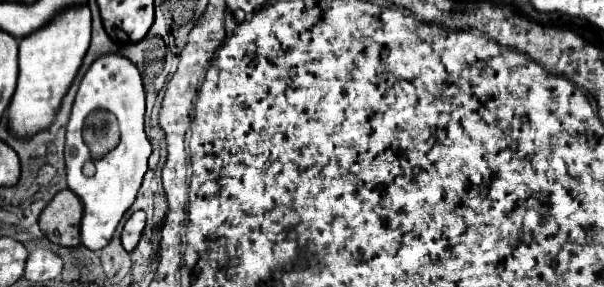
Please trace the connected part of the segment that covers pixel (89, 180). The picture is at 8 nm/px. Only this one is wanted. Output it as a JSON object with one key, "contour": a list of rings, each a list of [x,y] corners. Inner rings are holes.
{"contour":[[[105,54],[89,66],[89,70],[85,72],[79,84],[69,126],[67,126],[67,142],[65,142],[67,184],[69,184],[69,190],[73,190],[83,202],[85,212],[81,220],[81,242],[89,250],[101,250],[109,244],[123,214],[135,202],[137,190],[147,172],[149,156],[151,156],[151,142],[145,134],[145,88],[143,88],[141,72],[129,58],[121,54]],[[93,110],[107,110],[115,114],[115,118],[119,120],[121,142],[109,154],[95,160],[97,170],[93,176],[85,176],[83,164],[91,160],[91,154],[87,144],[81,138],[81,128],[85,118]]]}

